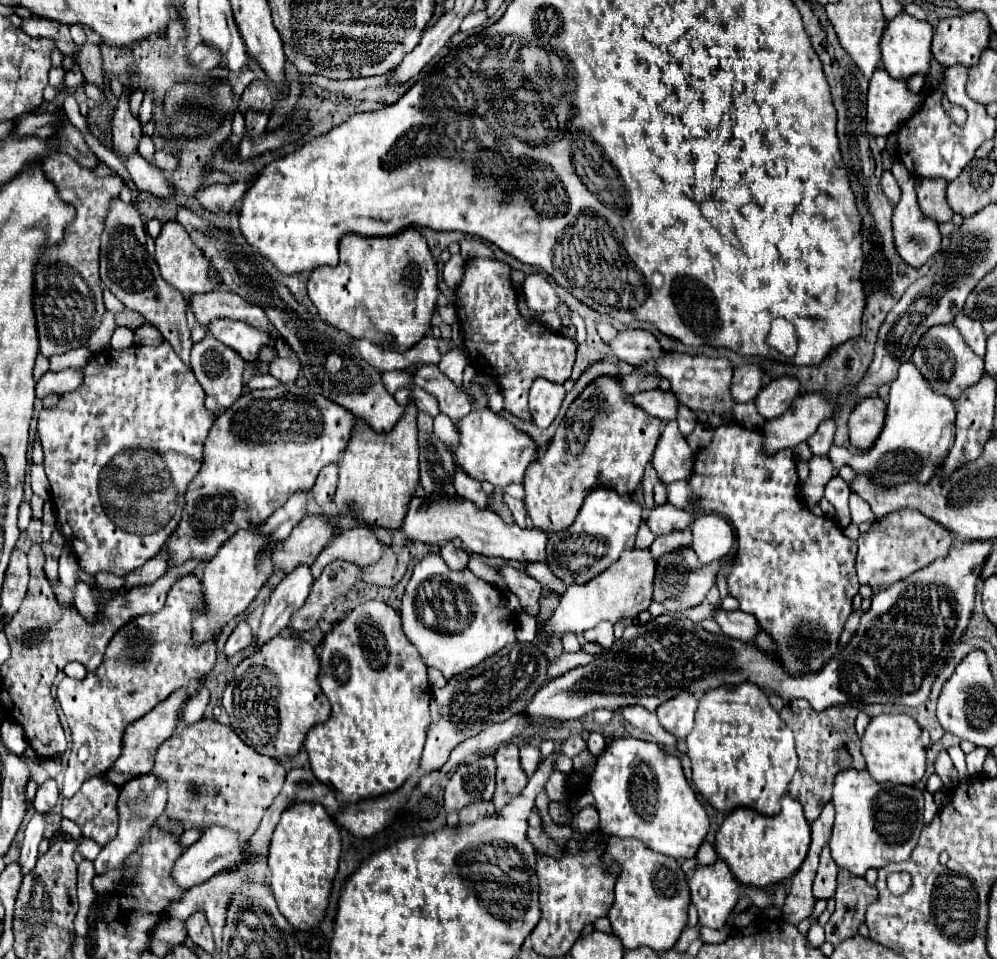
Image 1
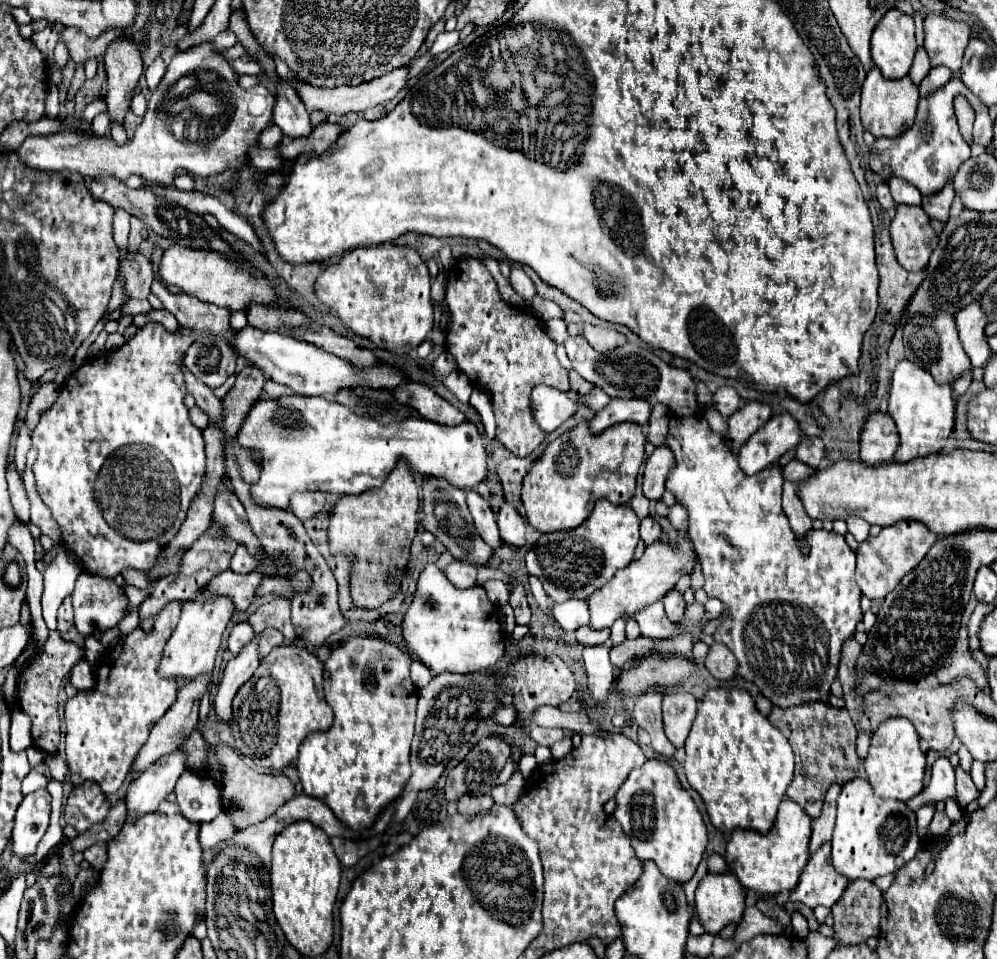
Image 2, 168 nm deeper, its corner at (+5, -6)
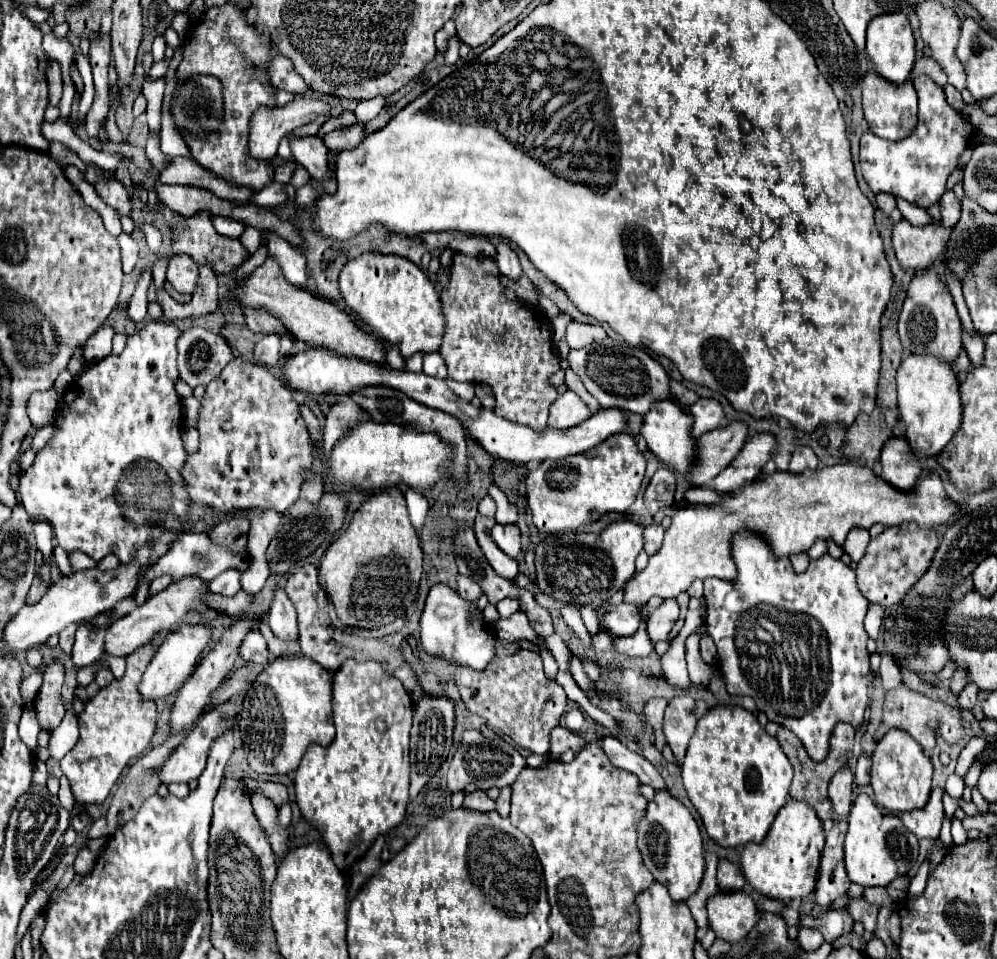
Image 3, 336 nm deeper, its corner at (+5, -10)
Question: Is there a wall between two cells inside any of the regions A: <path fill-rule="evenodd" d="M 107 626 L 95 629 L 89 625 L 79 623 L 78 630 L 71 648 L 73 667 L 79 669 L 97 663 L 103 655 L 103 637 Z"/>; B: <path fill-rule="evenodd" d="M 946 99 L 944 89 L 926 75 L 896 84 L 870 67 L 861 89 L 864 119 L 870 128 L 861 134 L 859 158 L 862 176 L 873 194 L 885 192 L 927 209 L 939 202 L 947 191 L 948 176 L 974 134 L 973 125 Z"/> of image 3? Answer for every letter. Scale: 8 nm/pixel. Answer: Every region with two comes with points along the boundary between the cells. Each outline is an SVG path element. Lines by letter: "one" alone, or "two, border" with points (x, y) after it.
A: one
B: two, border (912, 78), (917, 97), (917, 123), (909, 134), (898, 140), (889, 140), (869, 128)

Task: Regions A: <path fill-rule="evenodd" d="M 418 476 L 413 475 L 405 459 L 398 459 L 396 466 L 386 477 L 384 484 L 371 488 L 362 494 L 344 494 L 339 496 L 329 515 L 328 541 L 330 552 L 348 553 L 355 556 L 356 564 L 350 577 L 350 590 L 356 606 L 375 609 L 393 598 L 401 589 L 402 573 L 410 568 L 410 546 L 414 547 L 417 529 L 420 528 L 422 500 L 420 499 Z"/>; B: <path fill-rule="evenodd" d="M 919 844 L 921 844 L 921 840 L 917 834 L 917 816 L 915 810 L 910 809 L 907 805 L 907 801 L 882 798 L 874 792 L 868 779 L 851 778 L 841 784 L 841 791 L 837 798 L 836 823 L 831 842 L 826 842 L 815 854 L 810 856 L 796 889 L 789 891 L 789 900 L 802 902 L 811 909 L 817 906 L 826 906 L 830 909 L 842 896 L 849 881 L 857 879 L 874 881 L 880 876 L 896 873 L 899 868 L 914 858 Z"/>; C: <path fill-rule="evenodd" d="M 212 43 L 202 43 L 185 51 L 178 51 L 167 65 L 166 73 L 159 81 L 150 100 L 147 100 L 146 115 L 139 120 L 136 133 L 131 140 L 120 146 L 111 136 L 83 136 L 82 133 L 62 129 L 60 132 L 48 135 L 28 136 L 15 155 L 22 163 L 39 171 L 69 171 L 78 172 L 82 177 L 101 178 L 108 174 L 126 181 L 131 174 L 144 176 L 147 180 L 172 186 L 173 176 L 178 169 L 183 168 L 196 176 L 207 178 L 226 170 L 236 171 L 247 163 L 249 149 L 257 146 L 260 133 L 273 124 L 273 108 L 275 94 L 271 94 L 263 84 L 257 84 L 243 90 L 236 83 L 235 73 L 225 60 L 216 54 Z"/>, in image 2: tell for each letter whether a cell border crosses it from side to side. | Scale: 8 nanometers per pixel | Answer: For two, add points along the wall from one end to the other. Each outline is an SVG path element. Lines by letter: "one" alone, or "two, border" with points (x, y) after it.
A: one
B: two, border (831, 842), (830, 862), (833, 868), (848, 881)
C: one

